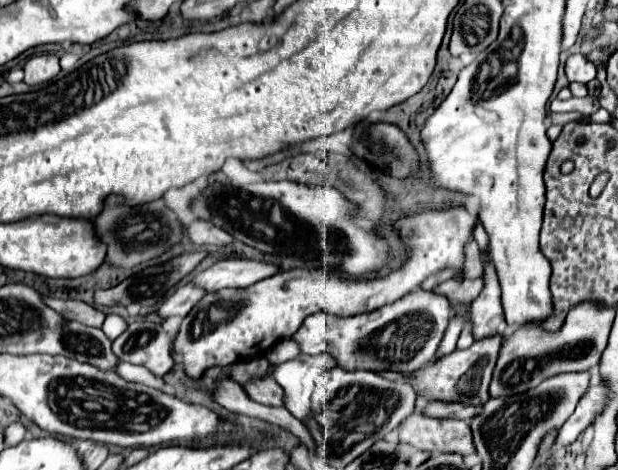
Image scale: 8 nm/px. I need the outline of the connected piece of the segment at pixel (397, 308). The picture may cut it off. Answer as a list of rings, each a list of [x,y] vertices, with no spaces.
[[[417,289],[395,303],[383,305],[371,313],[355,317],[331,317],[329,313],[315,313],[303,321],[293,335],[299,349],[307,355],[331,353],[343,369],[367,371],[403,371],[413,373],[423,363],[433,361],[435,351],[449,325],[451,303],[445,295]]]

